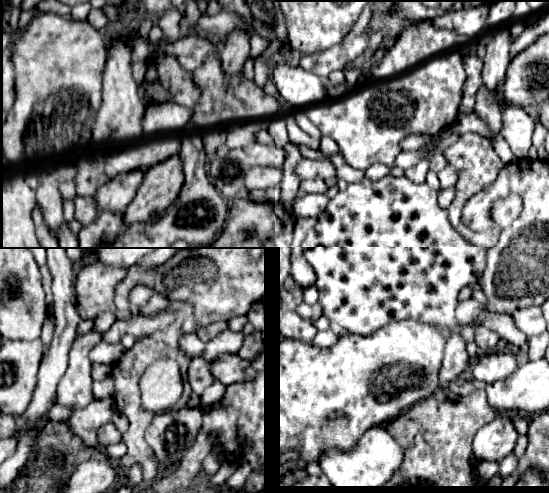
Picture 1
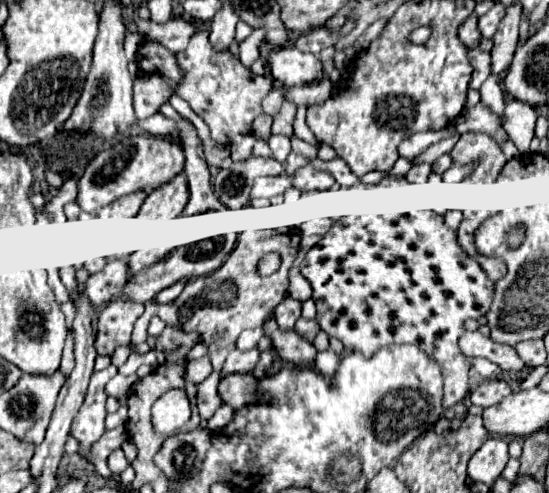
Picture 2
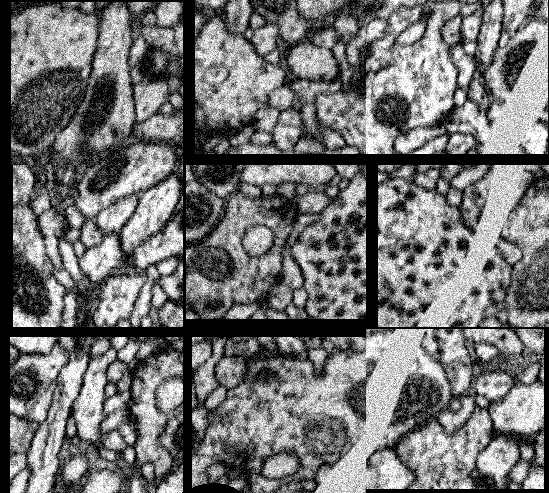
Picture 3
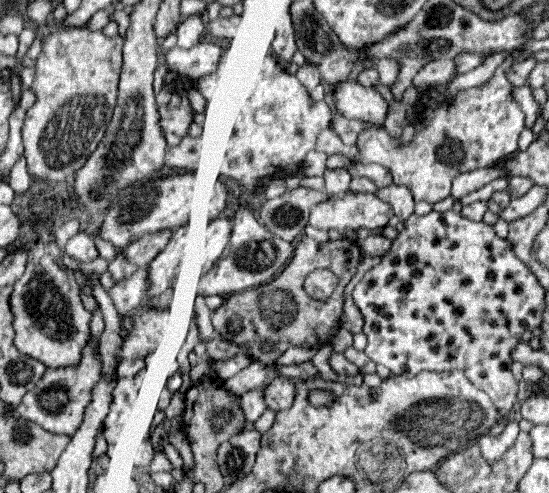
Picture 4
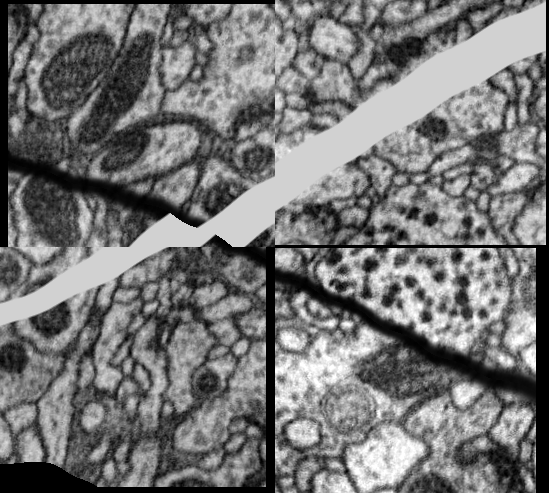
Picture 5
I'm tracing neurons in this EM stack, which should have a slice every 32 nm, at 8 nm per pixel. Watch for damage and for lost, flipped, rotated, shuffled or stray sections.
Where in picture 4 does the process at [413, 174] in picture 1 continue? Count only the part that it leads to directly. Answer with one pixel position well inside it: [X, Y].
[476, 212]

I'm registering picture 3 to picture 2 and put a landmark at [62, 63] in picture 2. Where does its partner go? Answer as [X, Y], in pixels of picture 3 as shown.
[62, 75]

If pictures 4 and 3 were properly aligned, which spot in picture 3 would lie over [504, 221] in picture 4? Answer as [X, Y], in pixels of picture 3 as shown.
[458, 188]

